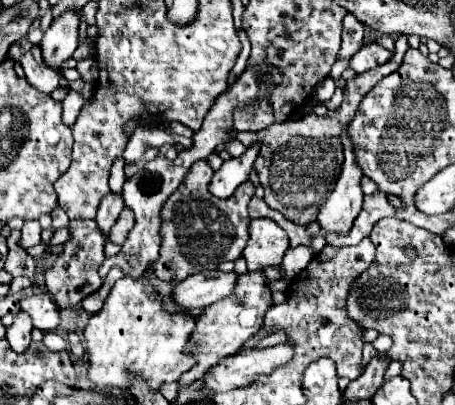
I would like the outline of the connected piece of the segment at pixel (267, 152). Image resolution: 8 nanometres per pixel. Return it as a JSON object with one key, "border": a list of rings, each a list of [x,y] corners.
{"border":[[[399,36],[395,40],[395,54],[387,64],[381,64],[377,68],[371,68],[369,72],[363,72],[355,80],[347,82],[343,104],[333,110],[329,116],[315,116],[307,114],[299,120],[285,120],[281,124],[273,124],[261,132],[237,132],[236,139],[245,147],[253,142],[261,143],[261,152],[255,160],[255,172],[259,176],[259,182],[265,190],[265,202],[273,208],[291,218],[291,222],[307,226],[313,222],[313,210],[317,210],[333,192],[335,180],[339,178],[339,168],[343,164],[343,146],[339,140],[341,128],[349,124],[357,112],[357,106],[361,104],[363,96],[389,72],[395,72],[401,66],[403,54],[407,52],[409,42],[407,36]]]}

